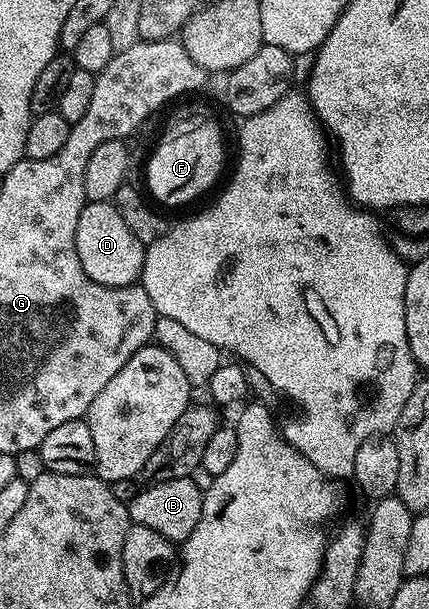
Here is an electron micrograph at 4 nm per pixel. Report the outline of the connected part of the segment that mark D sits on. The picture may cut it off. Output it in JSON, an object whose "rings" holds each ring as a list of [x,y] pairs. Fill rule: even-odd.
{"rings":[[[86,201],[75,231],[75,251],[92,281],[112,289],[136,286],[141,279],[146,248],[131,235],[131,227],[123,223],[123,215],[119,215],[112,201]]]}

